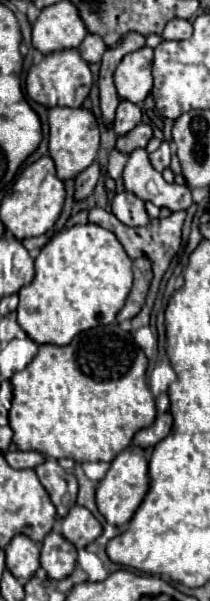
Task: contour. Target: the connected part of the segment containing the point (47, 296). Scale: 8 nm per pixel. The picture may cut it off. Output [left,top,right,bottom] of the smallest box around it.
[18,224,132,346]

